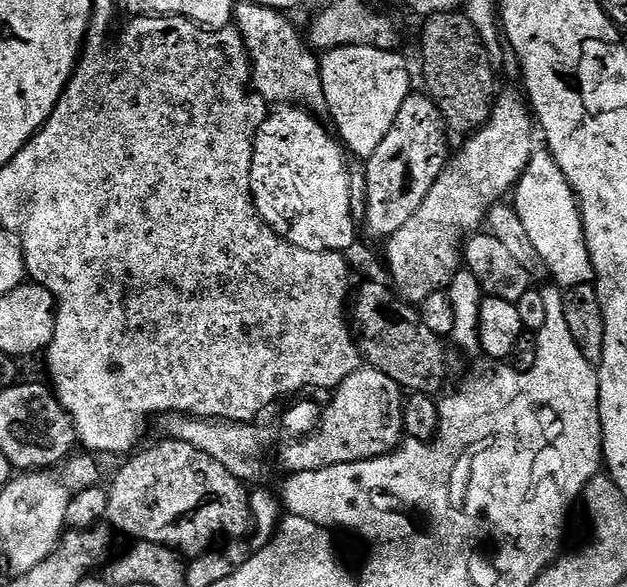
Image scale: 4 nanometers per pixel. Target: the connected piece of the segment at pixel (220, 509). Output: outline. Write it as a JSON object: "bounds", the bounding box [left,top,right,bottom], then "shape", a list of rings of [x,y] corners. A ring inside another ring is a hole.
{"bounds":[108,440,252,556],"shape":[[[167,440],[151,450],[139,449],[123,462],[126,463],[119,468],[114,483],[108,486],[108,522],[115,531],[123,530],[138,542],[154,542],[158,546],[167,546],[182,556],[204,554],[223,540],[240,540],[236,538],[251,533],[252,515],[247,487],[239,478],[232,476],[232,472],[228,472],[224,464],[216,464],[212,456],[204,456],[200,448]]]}

